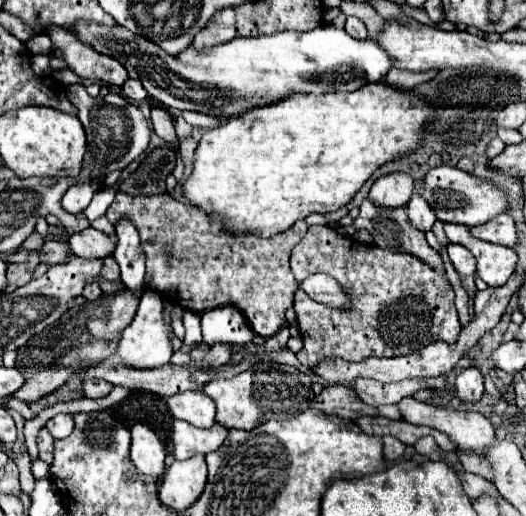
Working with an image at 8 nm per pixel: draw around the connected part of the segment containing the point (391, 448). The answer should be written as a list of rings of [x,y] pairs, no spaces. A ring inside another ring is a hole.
[[[389,435],[383,437],[383,455],[385,455],[385,461],[387,461],[387,463],[397,461],[403,451],[405,451],[405,445],[403,445],[399,439],[389,437]]]

